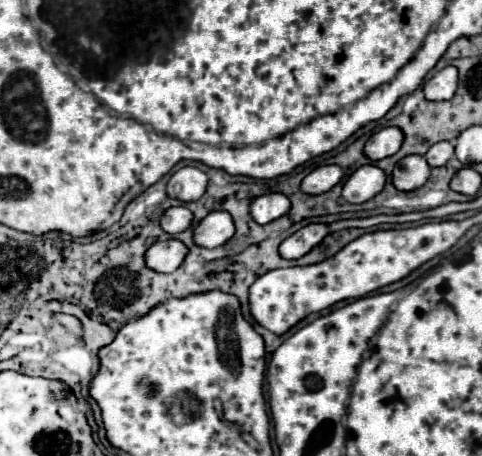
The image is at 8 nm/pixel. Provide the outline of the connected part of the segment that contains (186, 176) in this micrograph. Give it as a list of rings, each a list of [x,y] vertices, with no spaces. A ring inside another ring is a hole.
[[[184,166],[178,172],[172,174],[172,178],[168,180],[166,192],[170,198],[182,200],[182,202],[192,202],[198,200],[208,184],[208,176],[194,168],[194,166]]]

